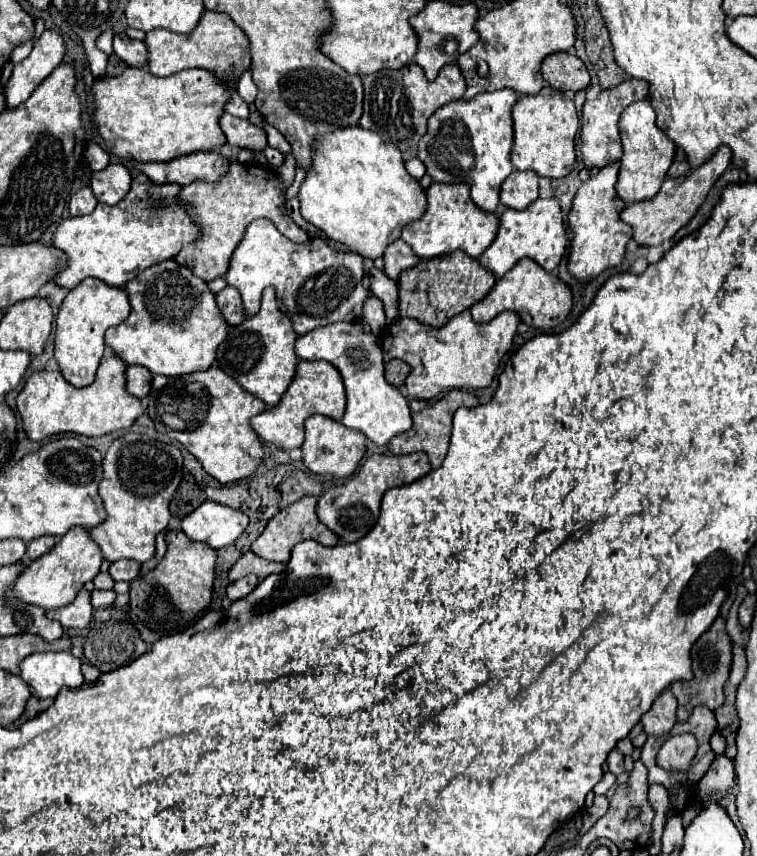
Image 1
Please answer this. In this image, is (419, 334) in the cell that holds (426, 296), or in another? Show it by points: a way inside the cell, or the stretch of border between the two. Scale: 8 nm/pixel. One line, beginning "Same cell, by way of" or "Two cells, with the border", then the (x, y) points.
Two cells, with the border (399, 318), (415, 319), (416, 321), (418, 321), (418, 323), (422, 323), (422, 325), (427, 326), (433, 326), (433, 328), (441, 328), (442, 325)

